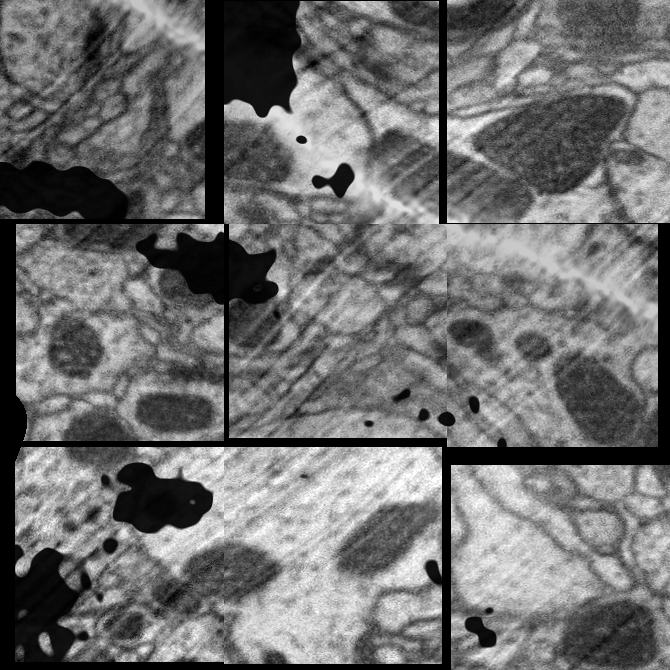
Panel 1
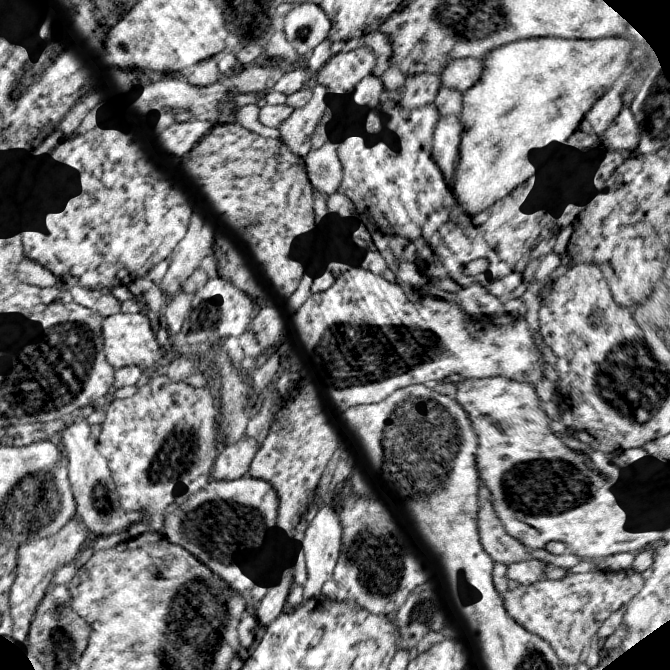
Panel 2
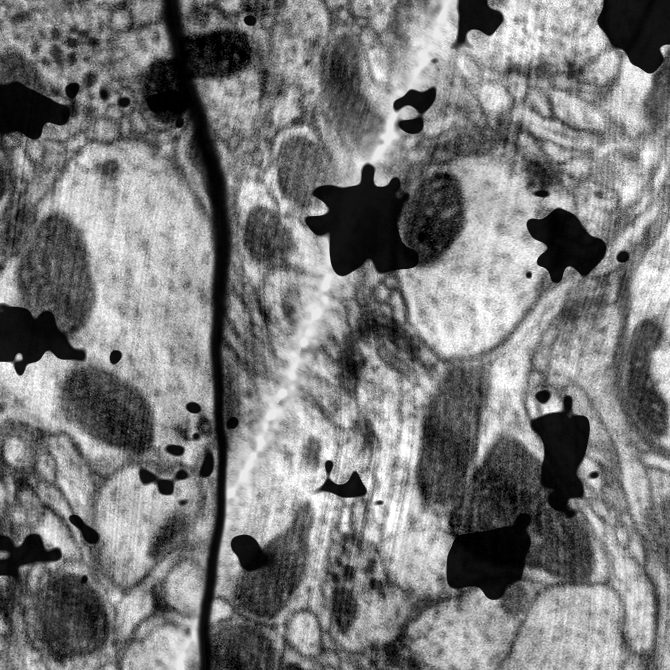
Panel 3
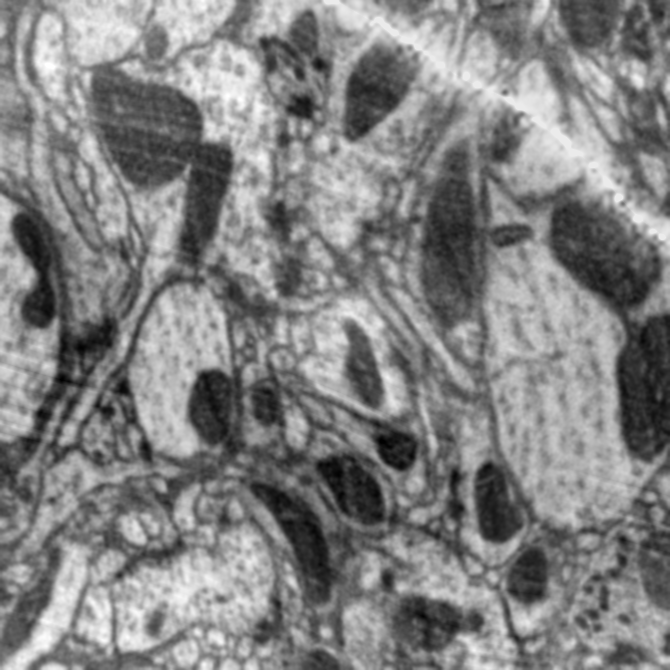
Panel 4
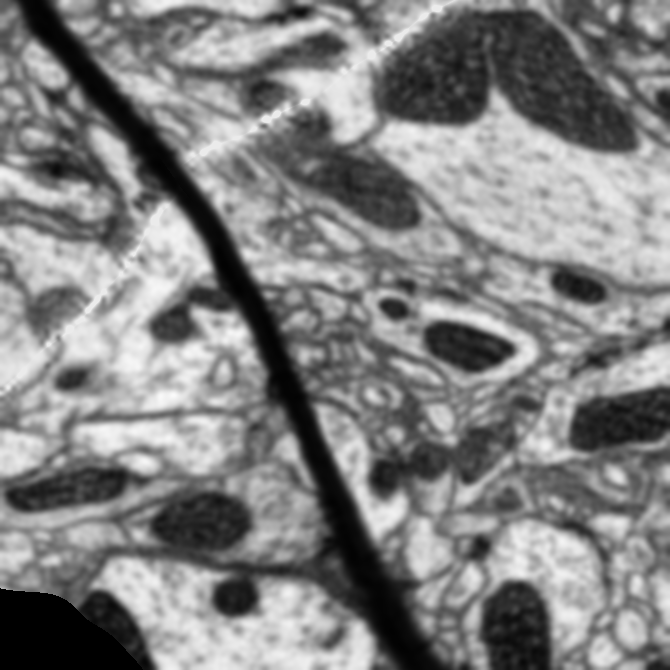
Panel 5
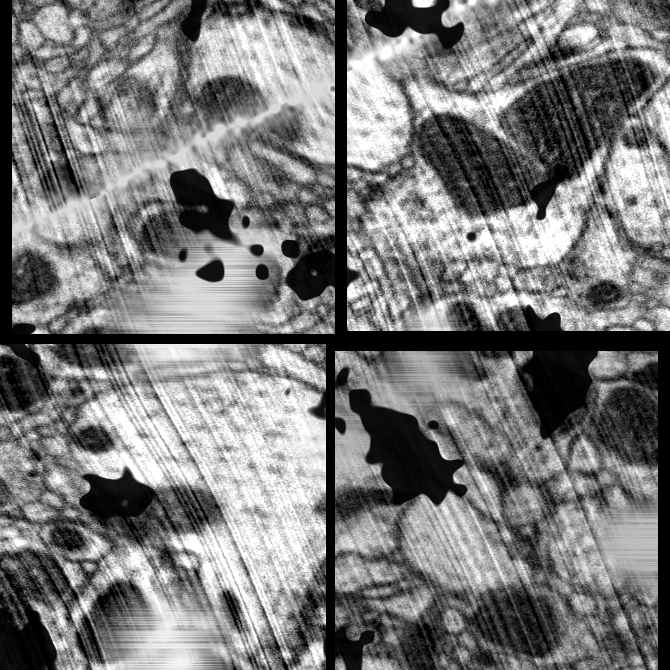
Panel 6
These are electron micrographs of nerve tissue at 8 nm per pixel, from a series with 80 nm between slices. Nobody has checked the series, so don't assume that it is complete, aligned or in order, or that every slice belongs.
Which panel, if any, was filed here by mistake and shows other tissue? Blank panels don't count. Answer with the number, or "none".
2

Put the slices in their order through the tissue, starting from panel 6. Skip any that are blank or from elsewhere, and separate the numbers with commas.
6, 1, 3, 4, 5

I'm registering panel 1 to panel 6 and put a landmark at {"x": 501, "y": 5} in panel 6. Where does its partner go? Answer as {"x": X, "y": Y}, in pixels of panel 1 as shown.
{"x": 455, "y": 43}

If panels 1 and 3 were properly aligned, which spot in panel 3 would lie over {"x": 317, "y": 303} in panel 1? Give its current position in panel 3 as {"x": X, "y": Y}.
{"x": 294, "y": 308}

